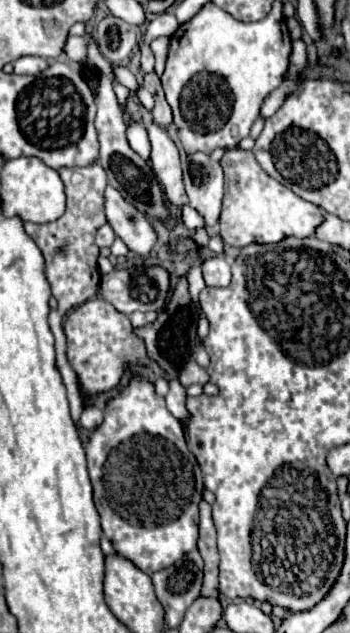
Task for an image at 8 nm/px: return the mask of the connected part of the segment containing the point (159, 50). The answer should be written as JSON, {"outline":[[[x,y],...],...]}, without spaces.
{"outline":[[[169,37],[167,39],[155,39],[151,43],[151,49],[155,51],[155,59],[157,59],[155,73],[161,77],[163,69],[165,69],[165,59],[167,59],[167,49],[169,49]]]}

